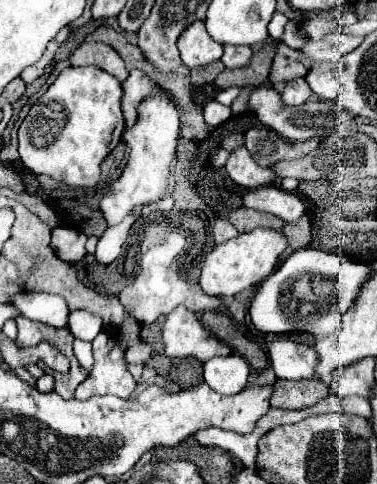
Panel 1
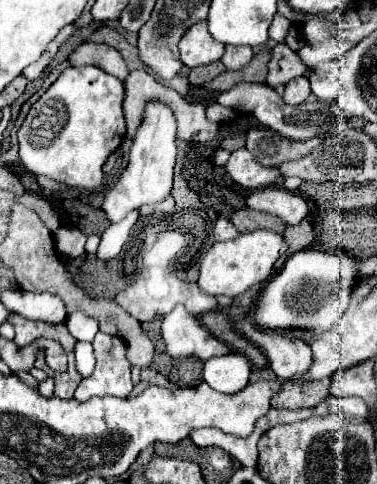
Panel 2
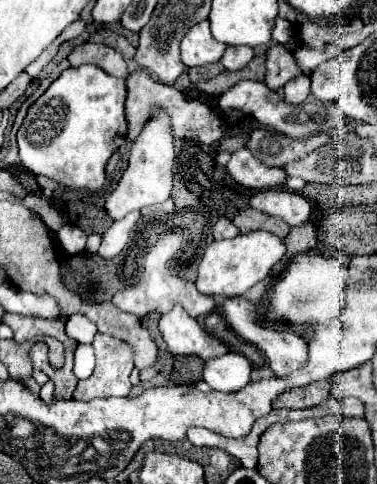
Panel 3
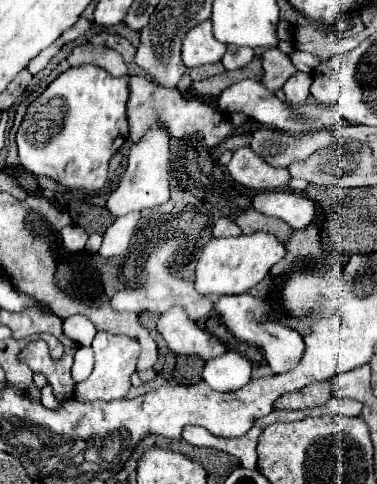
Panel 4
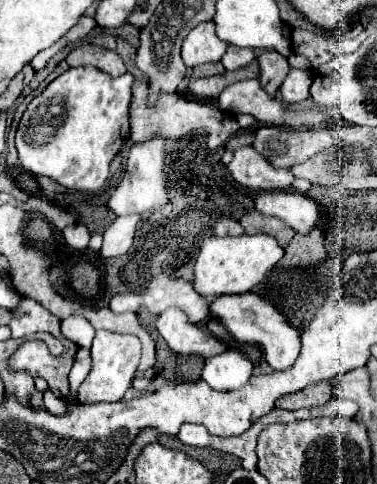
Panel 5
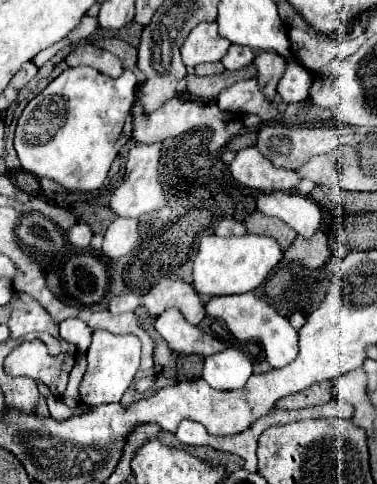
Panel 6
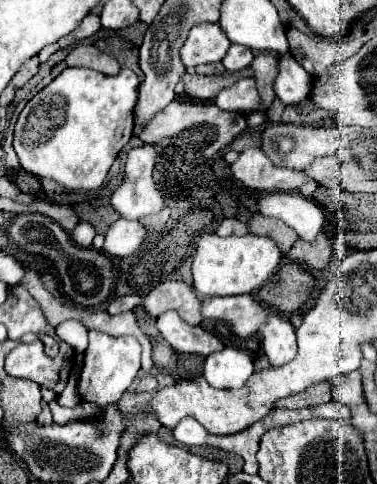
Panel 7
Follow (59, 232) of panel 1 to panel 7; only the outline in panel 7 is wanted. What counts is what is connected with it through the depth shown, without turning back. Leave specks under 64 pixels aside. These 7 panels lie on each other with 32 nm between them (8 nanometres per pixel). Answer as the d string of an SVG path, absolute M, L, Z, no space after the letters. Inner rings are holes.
M82 222L82 224L78 224L78 226L70 232L70 236L72 236L72 240L74 240L78 246L88 248L88 246L92 246L92 240L94 240L94 236L96 236L96 230L94 230L92 224Z

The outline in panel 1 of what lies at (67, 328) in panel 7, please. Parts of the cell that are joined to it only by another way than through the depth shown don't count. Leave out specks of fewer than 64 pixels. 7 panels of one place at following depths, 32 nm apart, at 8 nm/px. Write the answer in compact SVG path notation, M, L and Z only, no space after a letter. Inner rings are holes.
M78 310L78 312L70 314L68 328L70 328L70 332L72 332L74 338L92 342L96 338L96 334L100 332L100 328L102 328L102 320L100 320L100 316L94 316L90 312Z

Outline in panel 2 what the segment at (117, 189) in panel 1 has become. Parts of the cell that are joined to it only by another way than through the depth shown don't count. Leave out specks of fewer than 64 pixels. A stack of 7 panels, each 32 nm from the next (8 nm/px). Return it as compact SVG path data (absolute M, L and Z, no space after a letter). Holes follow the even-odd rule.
M150 102L146 106L144 120L132 138L132 148L130 148L130 160L116 182L116 186L106 194L102 210L106 212L110 222L120 222L128 212L138 210L146 204L156 204L162 202L170 196L172 190L172 170L174 170L174 160L176 160L176 120L172 110L166 104L160 102Z

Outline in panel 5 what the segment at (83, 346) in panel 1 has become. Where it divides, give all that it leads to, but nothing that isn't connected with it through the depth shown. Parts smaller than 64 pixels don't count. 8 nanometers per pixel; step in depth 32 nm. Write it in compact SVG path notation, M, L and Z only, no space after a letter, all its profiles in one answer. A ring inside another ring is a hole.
M82 348L82 350L78 350L78 354L76 354L76 362L74 362L72 372L70 372L70 392L68 392L68 396L64 398L64 402L68 402L68 404L76 402L76 388L78 388L78 384L86 378L88 370L90 370L90 354L88 354L86 348Z

